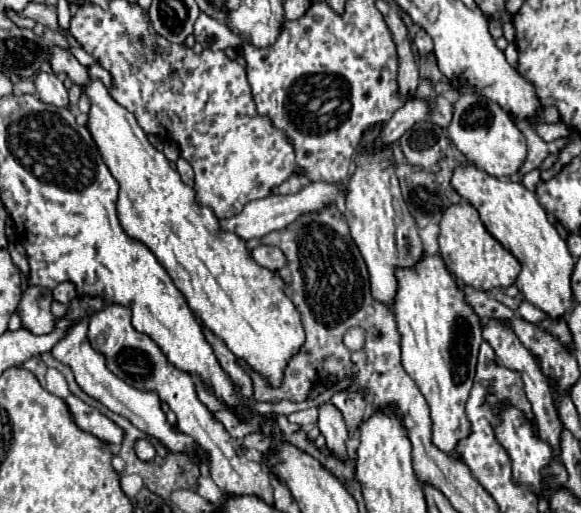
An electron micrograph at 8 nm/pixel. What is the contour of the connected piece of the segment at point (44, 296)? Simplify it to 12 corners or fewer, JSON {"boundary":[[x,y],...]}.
{"boundary":[[27,287],[17,305],[21,327],[47,335],[55,329],[51,291]]}

